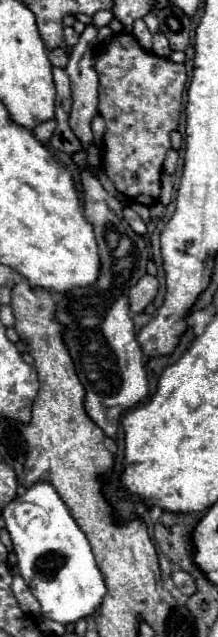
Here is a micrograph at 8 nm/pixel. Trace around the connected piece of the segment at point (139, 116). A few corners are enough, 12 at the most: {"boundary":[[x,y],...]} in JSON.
{"boundary":[[132,33],[96,51],[104,171],[154,205],[182,63]]}

